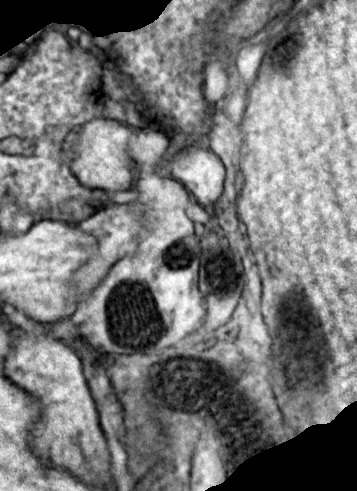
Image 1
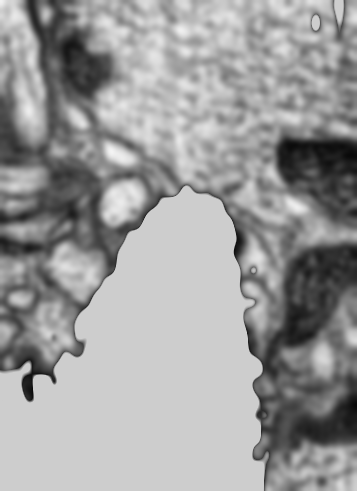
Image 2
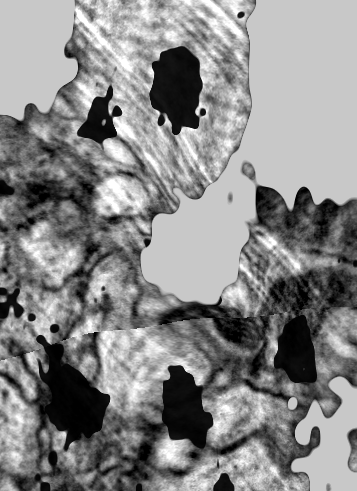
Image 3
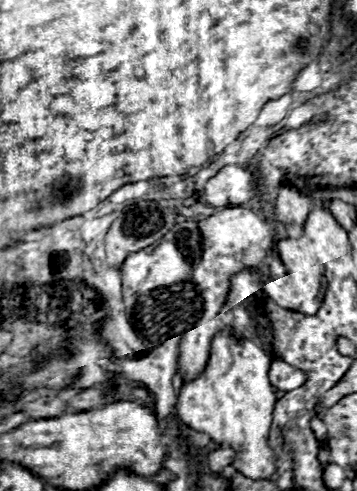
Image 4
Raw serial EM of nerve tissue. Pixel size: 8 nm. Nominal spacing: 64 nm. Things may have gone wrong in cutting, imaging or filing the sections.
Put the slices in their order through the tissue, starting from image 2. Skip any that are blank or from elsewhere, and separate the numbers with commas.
2, 3, 1, 4

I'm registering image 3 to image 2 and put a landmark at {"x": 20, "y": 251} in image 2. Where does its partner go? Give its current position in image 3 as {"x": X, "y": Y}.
{"x": 0, "y": 228}

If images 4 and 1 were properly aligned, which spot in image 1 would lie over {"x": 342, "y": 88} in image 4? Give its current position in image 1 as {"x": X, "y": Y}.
{"x": 220, "y": 37}

